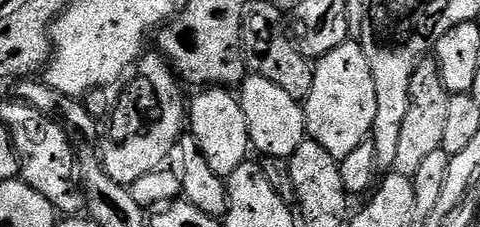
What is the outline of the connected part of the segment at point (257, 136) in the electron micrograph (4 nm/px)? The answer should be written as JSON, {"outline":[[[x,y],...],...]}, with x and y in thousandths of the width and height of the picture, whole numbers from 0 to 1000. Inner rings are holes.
{"outline":[[[535,326],[515,330],[500,374],[500,436],[531,674],[548,670],[554,687],[573,687],[575,700],[594,709],[613,674],[617,643],[642,612],[635,471],[617,432],[608,432],[608,414],[583,396],[575,361],[558,361],[558,344]]]}

